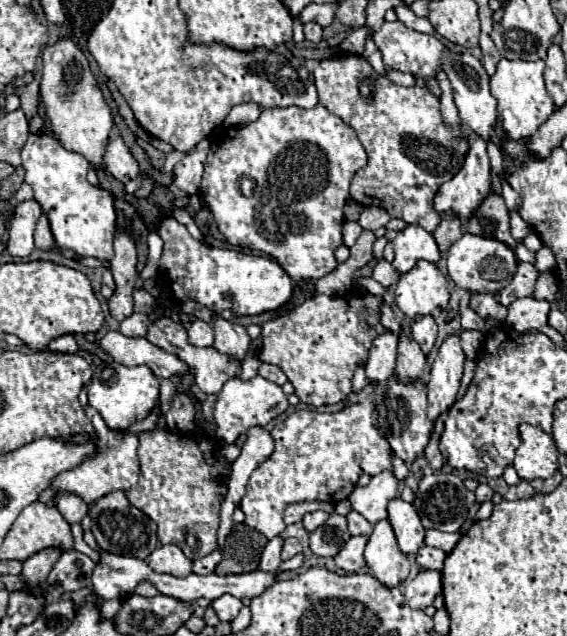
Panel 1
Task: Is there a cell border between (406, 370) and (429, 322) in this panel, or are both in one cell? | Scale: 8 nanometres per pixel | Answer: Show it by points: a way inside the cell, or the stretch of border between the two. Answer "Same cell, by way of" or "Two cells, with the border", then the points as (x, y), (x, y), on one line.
Two cells, with the border (413, 320), (411, 333), (413, 335), (414, 341), (417, 341), (418, 345), (421, 345), (422, 353), (425, 353), (426, 355)

